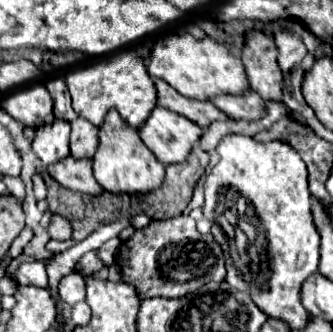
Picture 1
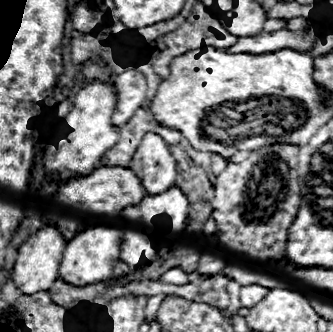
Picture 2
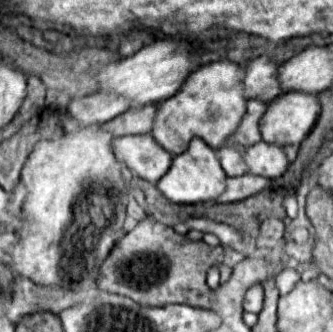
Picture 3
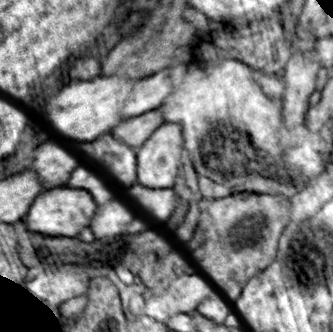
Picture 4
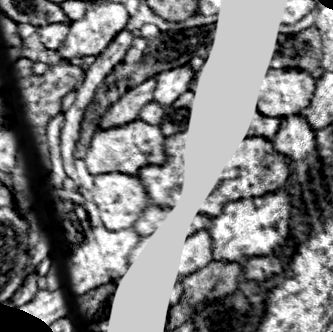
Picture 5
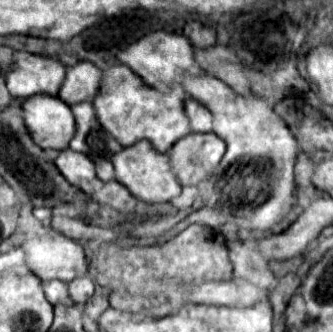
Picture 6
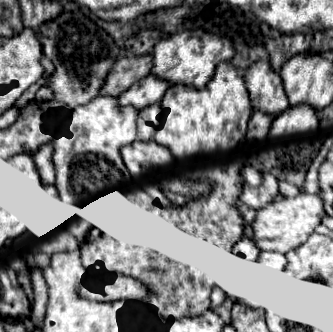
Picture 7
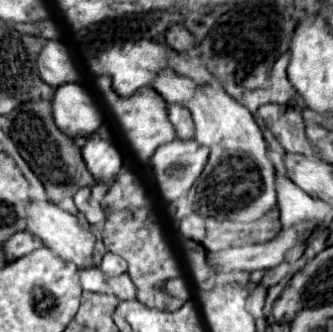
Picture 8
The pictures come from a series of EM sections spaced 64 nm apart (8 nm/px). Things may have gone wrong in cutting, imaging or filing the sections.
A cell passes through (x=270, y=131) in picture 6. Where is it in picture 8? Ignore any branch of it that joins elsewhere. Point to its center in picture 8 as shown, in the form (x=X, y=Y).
(x=236, y=187)

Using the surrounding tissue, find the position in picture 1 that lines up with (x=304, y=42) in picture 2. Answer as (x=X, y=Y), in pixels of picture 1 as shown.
(x=329, y=255)

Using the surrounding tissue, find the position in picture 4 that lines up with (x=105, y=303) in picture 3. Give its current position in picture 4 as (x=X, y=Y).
(x=300, y=223)

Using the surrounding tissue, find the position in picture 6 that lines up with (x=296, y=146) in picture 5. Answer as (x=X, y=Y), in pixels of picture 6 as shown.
(x=83, y=75)

